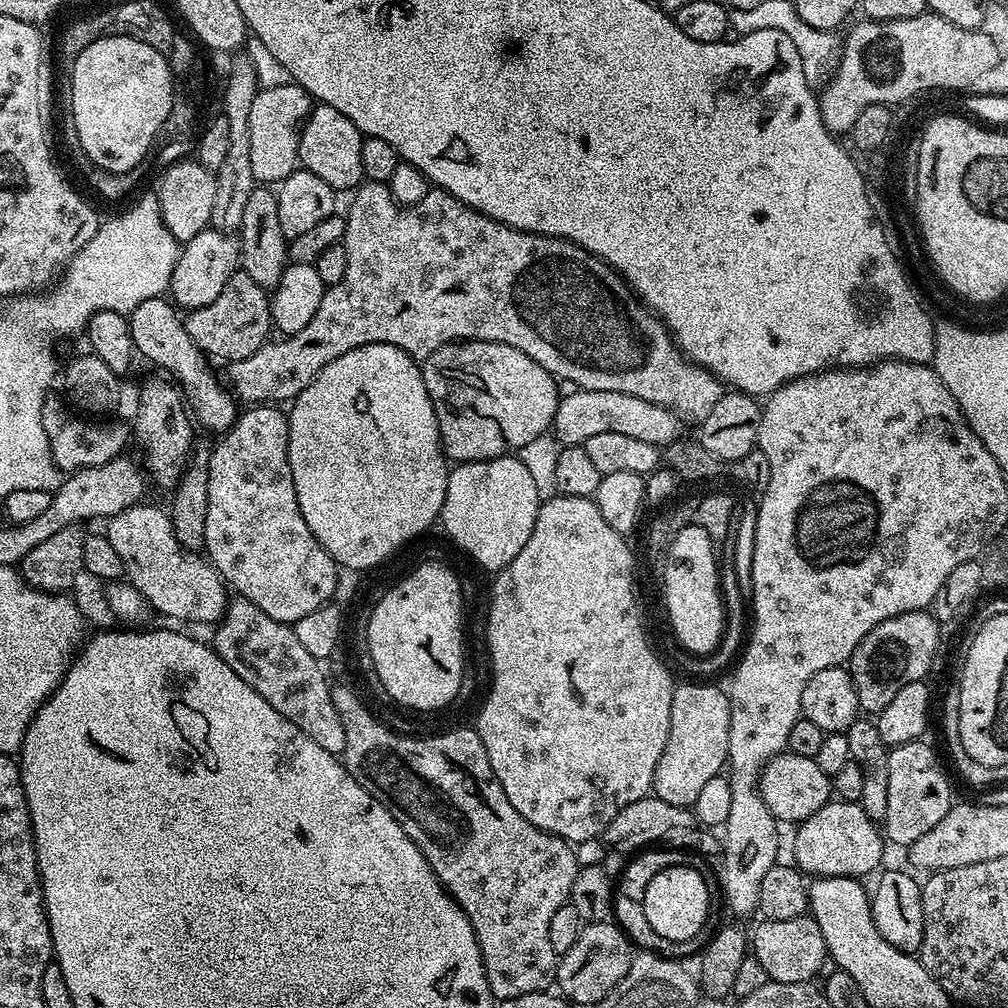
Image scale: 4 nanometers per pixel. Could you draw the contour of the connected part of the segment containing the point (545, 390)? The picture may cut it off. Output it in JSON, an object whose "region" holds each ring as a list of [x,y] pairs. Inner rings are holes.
{"region":[[[465,340],[455,344],[447,344],[438,350],[434,350],[434,354],[430,354],[424,359],[422,371],[426,390],[430,394],[430,402],[436,411],[436,421],[440,431],[440,447],[444,449],[445,457],[452,462],[498,459],[501,456],[519,453],[522,446],[529,445],[530,442],[534,442],[534,438],[545,435],[551,429],[552,419],[560,405],[562,392],[561,389],[556,389],[557,377],[551,376],[545,368],[538,366],[538,362],[534,362],[534,358],[530,358],[530,354],[522,354],[522,350],[514,350],[514,346],[506,346],[502,342]]]}

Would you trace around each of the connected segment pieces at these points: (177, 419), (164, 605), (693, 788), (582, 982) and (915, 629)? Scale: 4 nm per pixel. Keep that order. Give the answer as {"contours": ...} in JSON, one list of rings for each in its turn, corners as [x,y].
{"contours":[[[[148,380],[141,386],[140,405],[136,408],[136,422],[134,421],[134,440],[135,443],[140,443],[140,448],[144,451],[142,464],[151,483],[153,480],[158,487],[172,490],[179,483],[184,467],[188,465],[194,443],[193,421],[181,389],[175,383],[164,380]]],[[[148,503],[135,504],[107,521],[106,535],[110,546],[114,546],[114,551],[118,553],[118,558],[122,558],[124,576],[136,585],[153,613],[161,612],[172,620],[189,620],[192,624],[215,625],[223,618],[230,599],[229,589],[221,578],[220,571],[199,551],[182,547],[174,534],[171,515],[165,509],[163,512]]],[[[700,682],[704,684],[680,684],[677,683],[672,690],[672,701],[670,702],[670,734],[666,738],[666,746],[662,750],[662,758],[658,758],[658,766],[654,770],[654,778],[652,779],[652,792],[658,798],[662,798],[662,802],[670,802],[670,806],[678,806],[679,808],[691,808],[692,804],[698,798],[699,792],[706,786],[706,781],[715,776],[721,775],[725,771],[728,763],[728,743],[730,742],[730,714],[732,713],[732,701],[729,693],[724,692],[720,688],[715,688],[712,682]]],[[[615,922],[585,923],[584,929],[578,934],[578,942],[574,942],[574,946],[559,957],[555,987],[559,995],[573,1005],[594,1006],[606,998],[606,994],[610,994],[610,990],[614,990],[622,978],[626,978],[626,970],[630,970],[633,955],[632,941]]],[[[931,611],[907,612],[874,626],[874,630],[870,630],[870,634],[866,634],[866,638],[862,638],[862,642],[858,642],[852,659],[848,661],[846,667],[852,673],[861,713],[879,714],[883,708],[890,706],[894,694],[898,694],[898,690],[902,690],[902,686],[910,686],[910,682],[924,680],[927,677],[927,672],[932,668],[932,659],[936,656],[936,647],[940,644],[940,632],[942,632],[942,625]]]]}

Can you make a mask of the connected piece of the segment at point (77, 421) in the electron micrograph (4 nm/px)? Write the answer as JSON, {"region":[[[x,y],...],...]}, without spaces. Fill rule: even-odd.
{"region":[[[49,395],[43,402],[42,426],[50,442],[51,454],[55,464],[65,473],[72,473],[80,468],[93,468],[112,461],[121,455],[128,440],[132,438],[132,428],[124,422],[88,422],[76,413],[62,398]]]}

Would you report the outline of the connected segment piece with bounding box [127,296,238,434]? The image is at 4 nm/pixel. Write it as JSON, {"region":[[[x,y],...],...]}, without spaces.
{"region":[[[164,296],[146,298],[146,302],[138,302],[138,306],[134,306],[134,310],[127,313],[130,338],[134,338],[134,346],[141,357],[145,356],[150,363],[157,364],[160,368],[168,368],[167,375],[182,389],[198,424],[200,419],[202,427],[209,428],[210,431],[216,432],[215,434],[223,434],[236,422],[237,401],[222,380],[220,385],[219,378],[212,373],[212,368],[208,365],[211,364],[209,357],[205,356],[194,338],[186,334],[183,319],[176,315],[176,305]]]}

